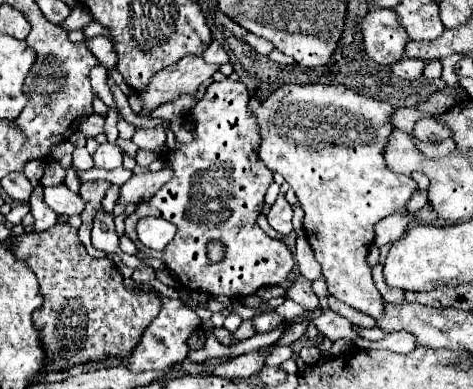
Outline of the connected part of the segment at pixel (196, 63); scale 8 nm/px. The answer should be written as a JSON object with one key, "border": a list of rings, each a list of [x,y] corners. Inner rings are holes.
{"border":[[[184,57],[174,65],[164,67],[154,75],[150,87],[138,93],[144,99],[144,111],[154,111],[162,103],[176,99],[182,93],[194,95],[198,85],[212,77],[220,65],[206,63],[202,57]]]}

